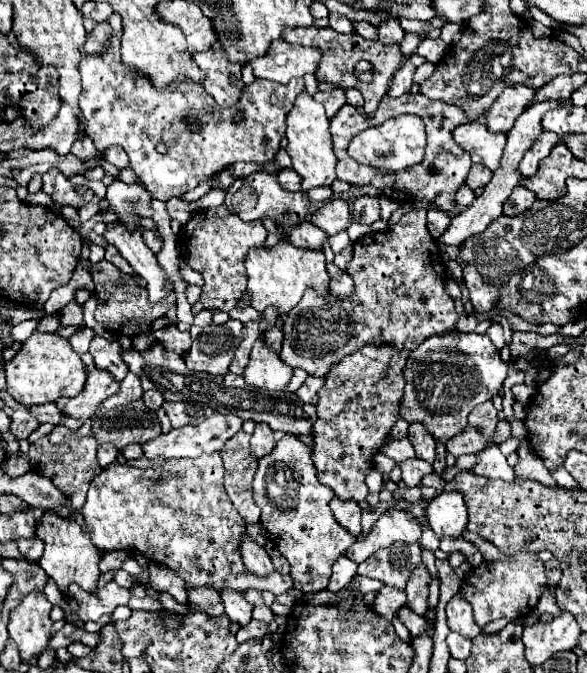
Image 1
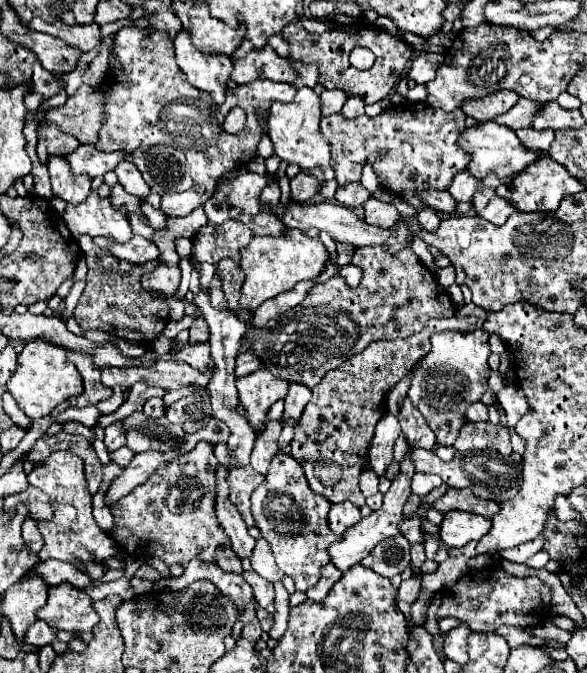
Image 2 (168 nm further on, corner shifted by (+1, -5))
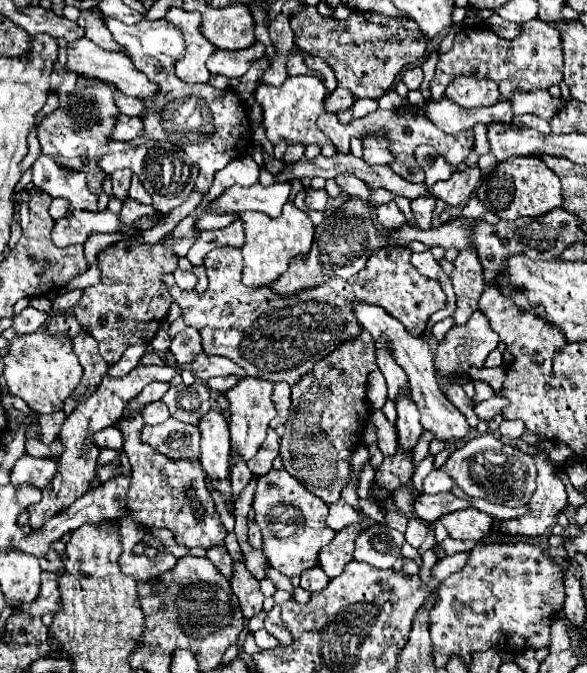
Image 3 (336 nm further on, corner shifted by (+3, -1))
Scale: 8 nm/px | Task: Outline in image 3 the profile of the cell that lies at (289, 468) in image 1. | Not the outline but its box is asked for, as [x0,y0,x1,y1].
[255,467,333,577]

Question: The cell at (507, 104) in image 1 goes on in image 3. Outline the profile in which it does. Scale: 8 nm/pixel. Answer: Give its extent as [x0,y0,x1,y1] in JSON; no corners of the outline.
[445,77,501,109]

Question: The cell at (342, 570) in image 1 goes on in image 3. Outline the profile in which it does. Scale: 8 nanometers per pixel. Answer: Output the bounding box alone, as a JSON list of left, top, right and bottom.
[301,567,329,593]

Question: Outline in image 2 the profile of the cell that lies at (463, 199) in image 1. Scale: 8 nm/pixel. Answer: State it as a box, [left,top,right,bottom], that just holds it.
[419,189,455,215]

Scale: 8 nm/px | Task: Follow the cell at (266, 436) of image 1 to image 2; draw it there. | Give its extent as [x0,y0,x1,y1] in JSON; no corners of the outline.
[251,421,281,475]

